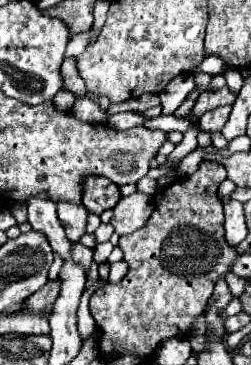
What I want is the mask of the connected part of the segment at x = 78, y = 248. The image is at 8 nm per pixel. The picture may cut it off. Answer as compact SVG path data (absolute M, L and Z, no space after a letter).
M73 243L73 259L77 259L77 263L81 263L85 269L89 267L91 257L93 257L93 251L91 249L83 247L81 243Z

